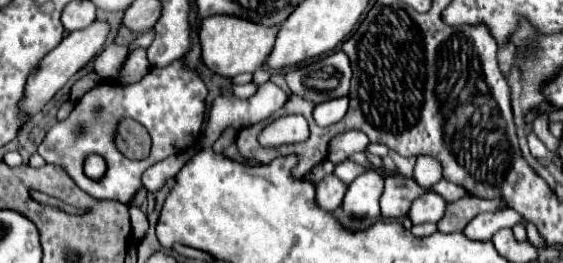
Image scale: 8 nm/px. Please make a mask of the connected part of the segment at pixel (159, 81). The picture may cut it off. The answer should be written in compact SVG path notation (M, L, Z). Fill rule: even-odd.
M184 58L174 60L164 68L152 68L140 82L122 86L118 82L100 82L96 88L84 94L84 100L76 104L72 114L50 128L44 142L38 146L38 154L48 162L56 164L66 170L66 174L80 186L86 194L96 200L120 200L128 204L134 194L142 188L142 174L156 162L178 154L178 150L190 148L204 122L204 108L206 108L208 90L200 76L186 64ZM132 118L148 128L152 150L150 156L144 160L128 160L114 144L114 126L124 120ZM88 154L100 154L106 164L106 176L102 180L90 180L84 174L84 158Z

